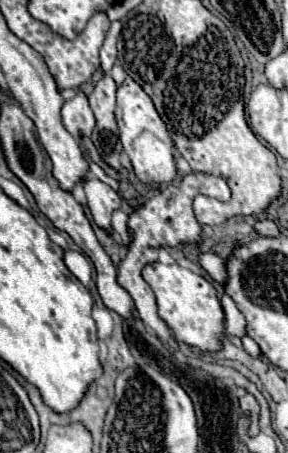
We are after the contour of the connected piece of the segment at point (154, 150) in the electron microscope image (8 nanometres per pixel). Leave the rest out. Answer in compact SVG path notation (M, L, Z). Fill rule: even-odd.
M126 77L126 81L118 87L118 105L116 105L116 121L120 129L120 141L124 153L130 157L136 177L142 183L168 183L176 179L176 159L174 159L174 143L168 135L166 123L158 115L152 99L142 91L142 87Z

